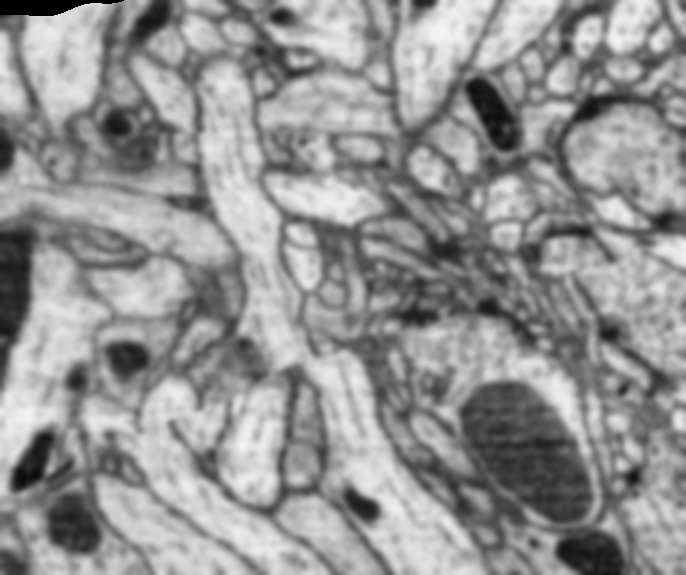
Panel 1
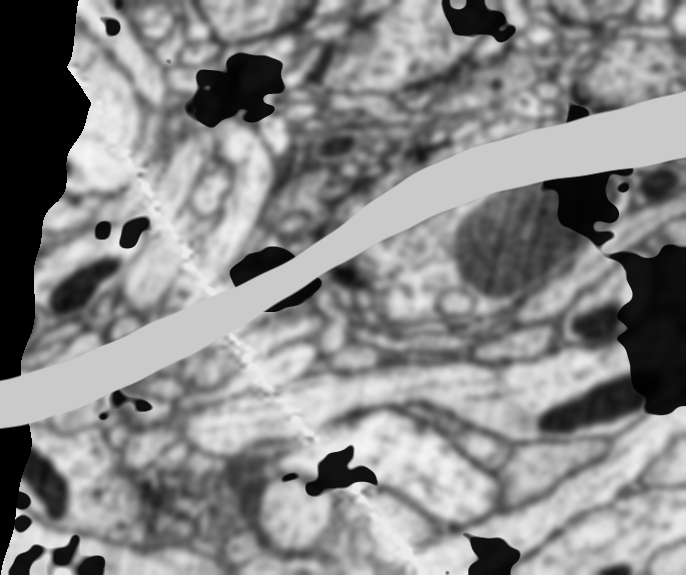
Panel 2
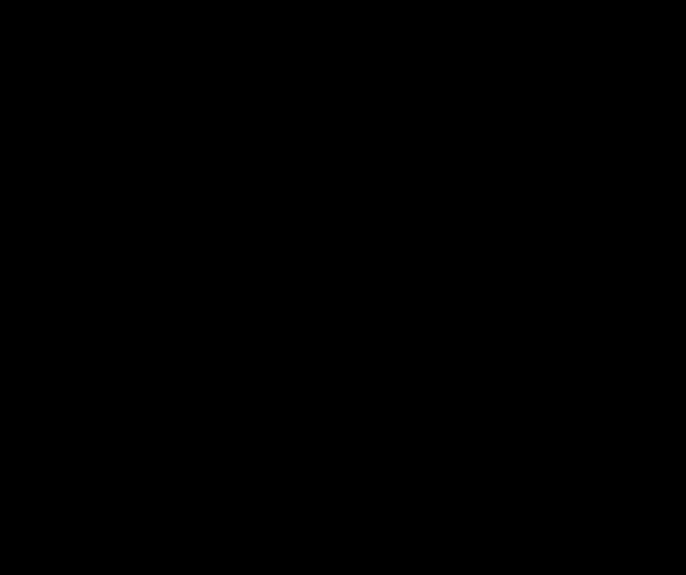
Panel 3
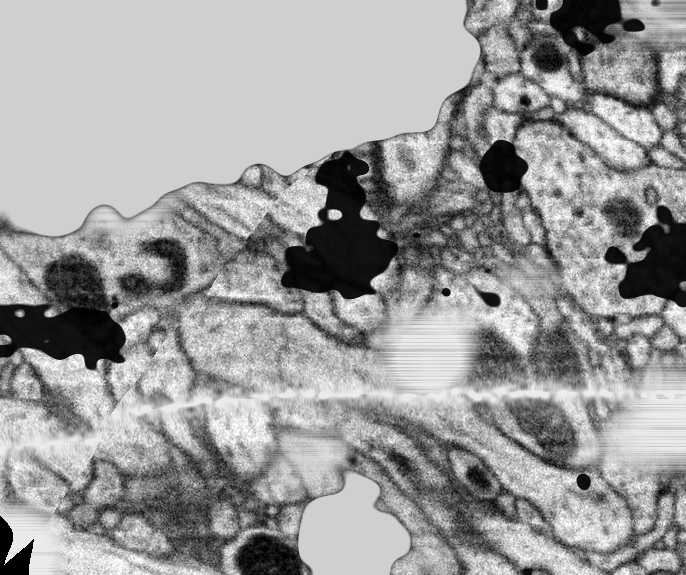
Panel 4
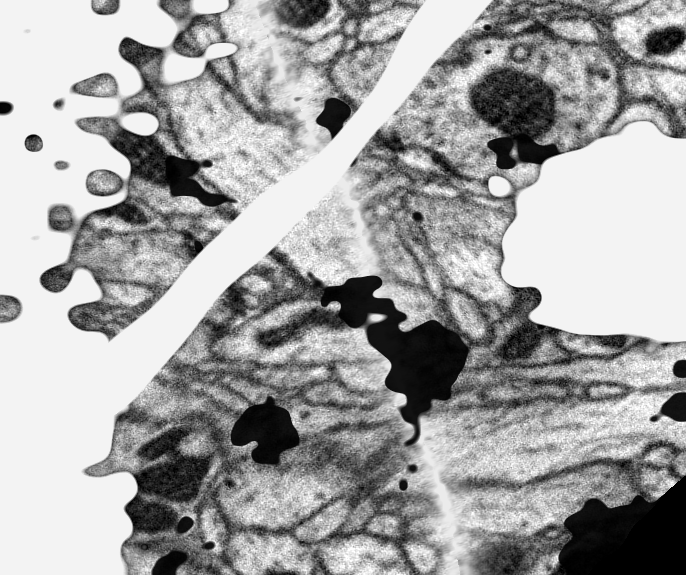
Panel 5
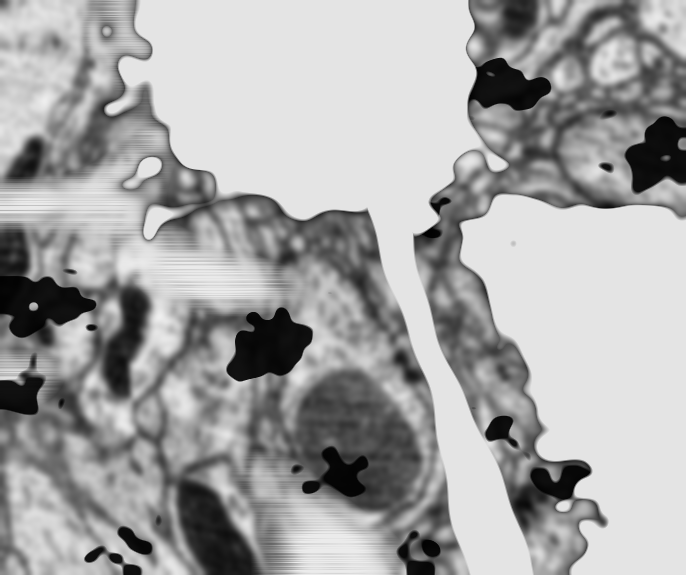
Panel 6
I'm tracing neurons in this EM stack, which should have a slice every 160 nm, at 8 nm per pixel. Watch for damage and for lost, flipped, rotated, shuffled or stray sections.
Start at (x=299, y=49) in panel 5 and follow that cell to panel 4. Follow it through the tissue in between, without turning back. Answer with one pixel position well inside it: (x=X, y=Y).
(x=502, y=57)

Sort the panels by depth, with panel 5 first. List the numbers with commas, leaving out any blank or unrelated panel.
5, 4, 1, 2, 6

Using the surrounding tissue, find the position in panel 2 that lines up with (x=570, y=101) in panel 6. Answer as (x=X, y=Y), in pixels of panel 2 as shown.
(x=180, y=18)

